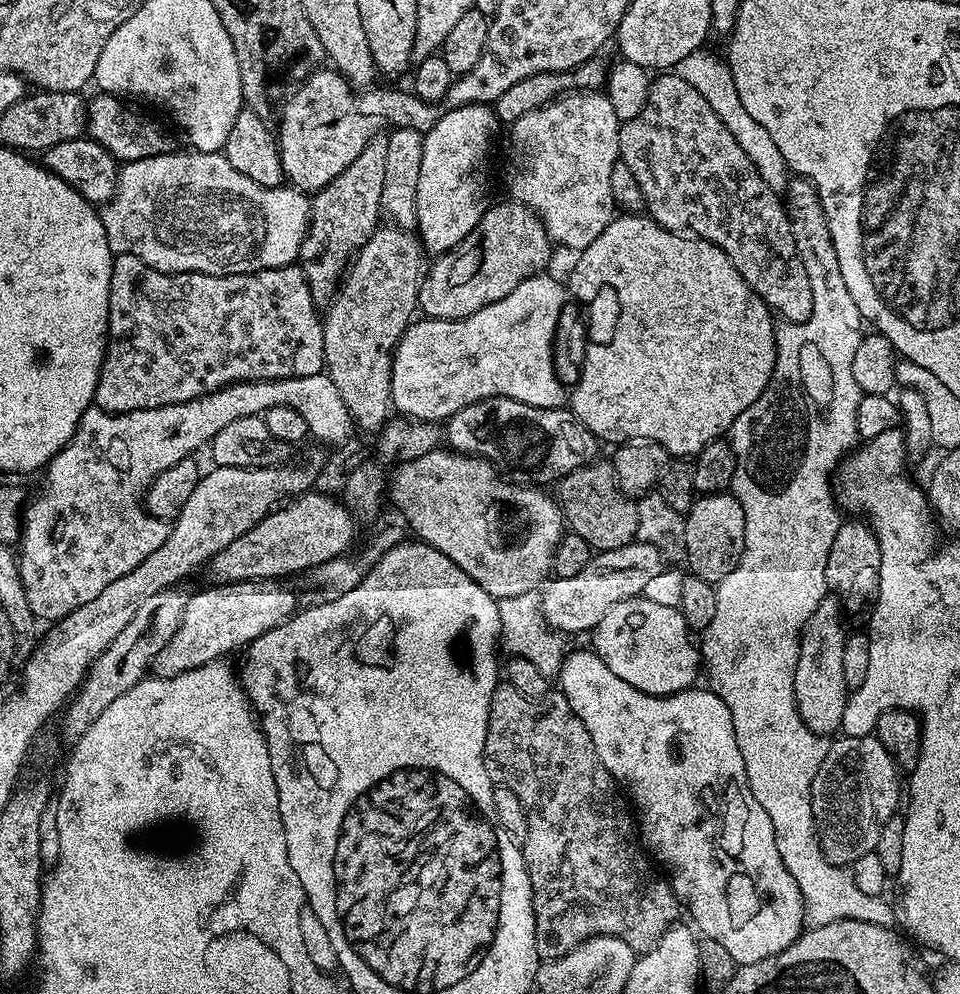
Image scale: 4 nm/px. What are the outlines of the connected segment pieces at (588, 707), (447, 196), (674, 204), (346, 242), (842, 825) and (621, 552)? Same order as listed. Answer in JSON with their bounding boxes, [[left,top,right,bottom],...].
[[559,651,805,965],[416,104,498,254],[619,74,812,324],[298,135,388,306],[812,735,902,866],[539,542,666,633]]

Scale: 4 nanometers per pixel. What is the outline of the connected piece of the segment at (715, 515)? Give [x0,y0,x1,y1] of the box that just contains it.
[684,494,744,585]

